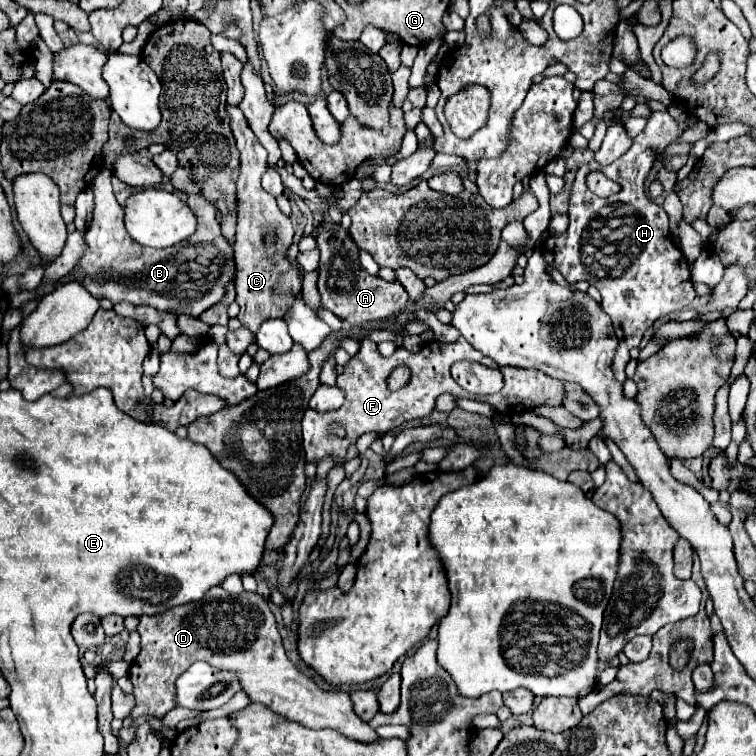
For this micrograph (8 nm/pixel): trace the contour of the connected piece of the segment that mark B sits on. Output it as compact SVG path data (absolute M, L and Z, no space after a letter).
M100 170L100 176L96 176L90 186L94 192L94 218L84 234L88 250L72 270L86 272L86 278L80 282L88 288L88 292L94 298L104 296L114 304L122 300L130 304L148 304L176 316L200 316L212 304L220 302L226 294L226 284L234 280L236 264L232 246L220 232L214 206L202 196L190 196L188 204L198 220L198 230L172 248L144 248L132 242L124 228L124 210L112 194L110 178L110 170Z

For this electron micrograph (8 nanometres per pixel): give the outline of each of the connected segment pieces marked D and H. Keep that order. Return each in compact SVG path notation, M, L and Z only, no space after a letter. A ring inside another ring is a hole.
M214 586L198 602L188 602L154 616L140 616L138 634L142 638L142 650L128 670L136 698L136 704L130 710L132 720L160 720L174 708L176 678L188 670L192 662L204 660L218 670L236 674L250 702L260 702L288 720L300 722L314 730L338 730L346 738L364 744L374 744L380 740L376 730L356 716L348 692L324 692L308 676L300 674L286 658L274 614L268 600L258 592L242 592L234 596L222 586Z
M652 110L650 116L646 116L646 128L634 138L632 148L624 156L620 156L616 162L612 162L608 166L600 166L596 162L588 162L588 164L580 166L576 172L572 196L570 196L570 210L568 210L570 226L564 234L550 236L544 242L546 262L552 268L556 268L568 282L586 280L588 284L592 284L600 290L600 294L602 294L600 304L602 304L604 312L612 318L614 330L620 332L620 344L628 344L628 340L642 340L644 332L658 318L684 310L696 298L696 292L690 282L688 262L684 260L676 240L670 234L668 216L662 206L656 206L648 200L646 188L644 188L644 178L646 178L648 170L652 168L658 150L664 150L674 143L686 128L690 128L694 124L696 124L696 118L688 116L688 120L684 124L680 124L680 128L678 128L678 124L670 118L670 114L666 110ZM594 170L604 172L610 180L620 184L620 192L612 194L608 198L594 198L594 192L590 192L586 186L586 176Z

